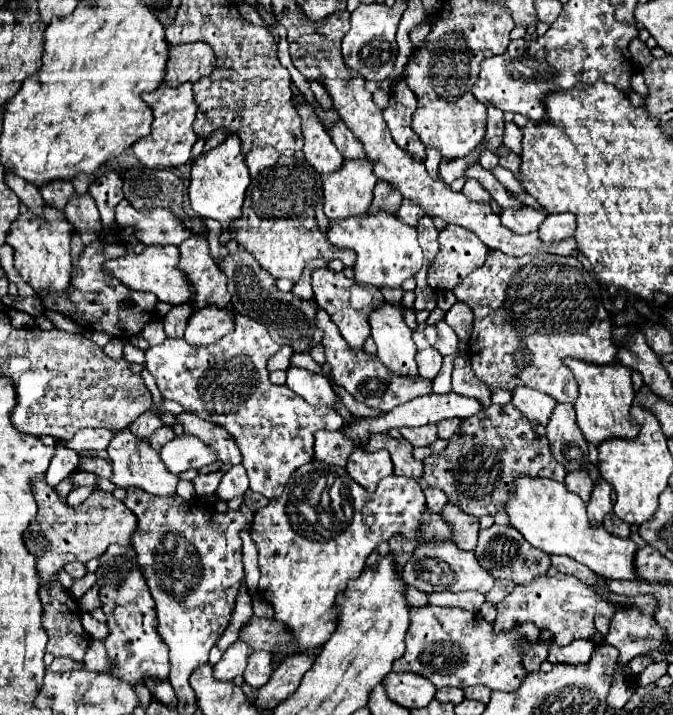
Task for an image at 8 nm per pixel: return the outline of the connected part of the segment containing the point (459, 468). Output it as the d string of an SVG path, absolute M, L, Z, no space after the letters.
M493 404L471 418L465 418L447 448L423 460L423 478L431 488L439 488L449 496L449 502L457 504L471 516L495 516L507 502L507 488L511 488L515 476L551 476L563 482L567 470L555 464L549 452L545 428L527 420L511 404Z

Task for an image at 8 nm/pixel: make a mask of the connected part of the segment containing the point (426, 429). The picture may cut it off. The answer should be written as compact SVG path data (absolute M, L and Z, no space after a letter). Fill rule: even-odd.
M427 424L421 428L403 428L399 430L403 434L403 438L407 438L413 446L431 446L439 436L437 436L437 426L435 424Z

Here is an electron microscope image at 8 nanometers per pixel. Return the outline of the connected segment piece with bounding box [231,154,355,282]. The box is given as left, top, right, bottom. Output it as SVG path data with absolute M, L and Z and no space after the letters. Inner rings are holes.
M283 154L279 162L273 168L267 168L259 172L255 180L251 180L243 204L243 216L231 224L231 236L241 244L245 250L253 254L253 258L265 268L271 276L275 278L289 278L291 282L297 282L301 278L301 272L305 264L313 258L323 258L323 260L335 260L341 258L345 262L345 268L355 266L355 252L343 252L337 250L317 228L317 218L315 218L315 208L323 200L323 186L321 186L321 176L311 168L305 160L295 160L293 154ZM263 214L295 214L295 216L263 216Z

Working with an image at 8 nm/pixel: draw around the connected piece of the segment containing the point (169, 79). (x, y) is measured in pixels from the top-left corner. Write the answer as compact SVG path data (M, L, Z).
M193 42L169 50L163 86L181 86L209 76L215 68L215 54L207 42Z

